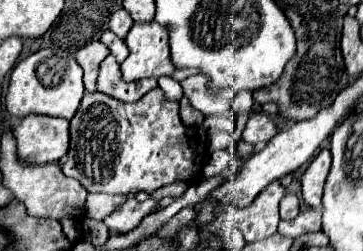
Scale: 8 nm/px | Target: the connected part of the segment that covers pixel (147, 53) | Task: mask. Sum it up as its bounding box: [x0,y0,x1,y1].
[122,23,198,81]

